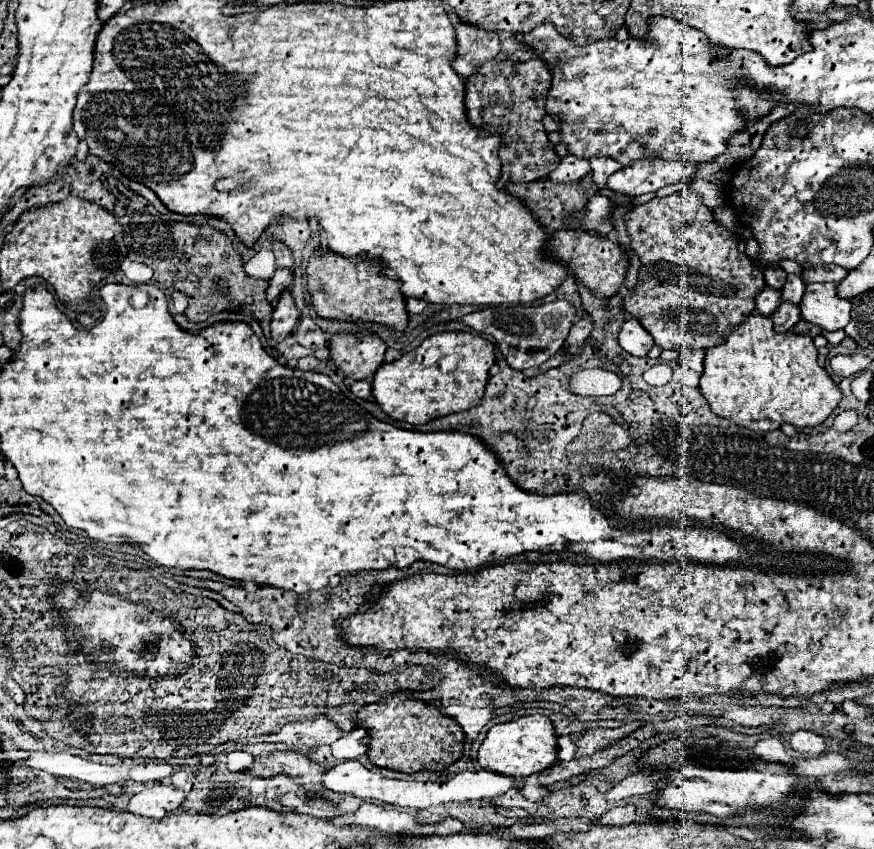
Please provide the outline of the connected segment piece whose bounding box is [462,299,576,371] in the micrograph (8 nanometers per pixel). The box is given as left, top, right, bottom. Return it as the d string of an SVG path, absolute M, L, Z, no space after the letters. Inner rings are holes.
M556 299L552 303L542 303L536 307L486 307L482 311L472 311L462 317L462 323L480 333L492 335L502 355L512 369L524 371L528 367L538 367L546 363L566 341L576 309L570 301Z

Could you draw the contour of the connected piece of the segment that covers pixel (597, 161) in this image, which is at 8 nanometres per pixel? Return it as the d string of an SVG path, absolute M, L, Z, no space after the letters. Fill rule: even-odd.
M592 157L590 165L592 165L592 181L598 185L598 189L606 189L608 177L622 167L618 161L610 157Z

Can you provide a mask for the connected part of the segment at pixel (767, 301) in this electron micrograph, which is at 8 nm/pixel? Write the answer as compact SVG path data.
M764 287L762 293L756 297L756 311L762 315L772 315L776 307L782 303L780 299L780 289L774 287Z

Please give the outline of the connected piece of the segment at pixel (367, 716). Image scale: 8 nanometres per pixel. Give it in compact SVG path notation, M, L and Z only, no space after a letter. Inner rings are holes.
M396 691L384 695L372 705L364 705L358 715L358 725L370 731L368 757L378 767L390 767L402 773L420 769L442 771L462 757L464 731L440 707L422 701L416 691Z

